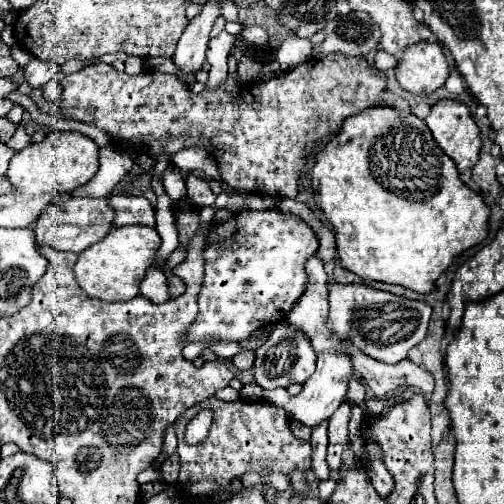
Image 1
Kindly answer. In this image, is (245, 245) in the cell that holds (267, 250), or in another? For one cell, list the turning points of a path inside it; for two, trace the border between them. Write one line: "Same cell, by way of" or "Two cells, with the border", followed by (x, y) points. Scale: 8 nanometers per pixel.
Same cell, by way of (258, 240)

